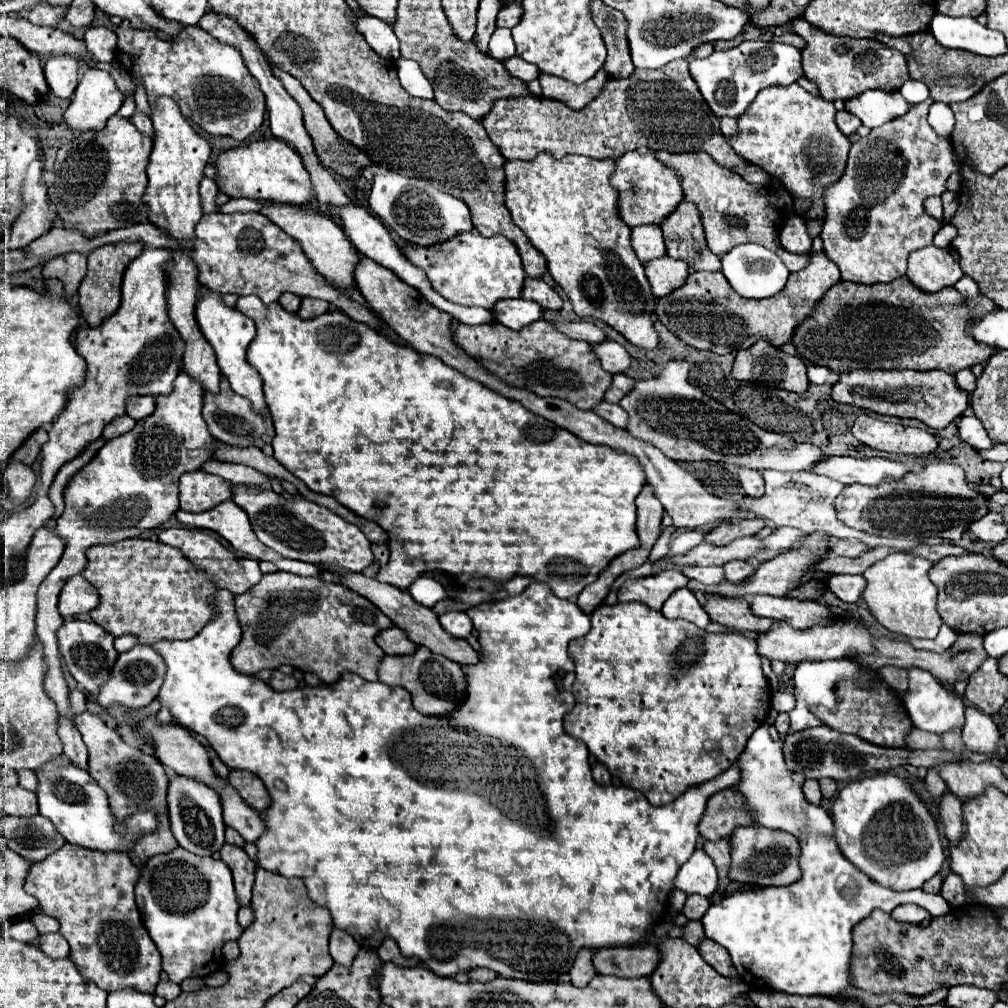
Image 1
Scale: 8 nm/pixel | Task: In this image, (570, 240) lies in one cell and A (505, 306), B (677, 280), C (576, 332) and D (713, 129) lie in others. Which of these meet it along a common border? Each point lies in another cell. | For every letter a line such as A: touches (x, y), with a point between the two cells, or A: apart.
A: apart
B: touches (649, 282)
C: touches (586, 319)
D: touches (561, 158)

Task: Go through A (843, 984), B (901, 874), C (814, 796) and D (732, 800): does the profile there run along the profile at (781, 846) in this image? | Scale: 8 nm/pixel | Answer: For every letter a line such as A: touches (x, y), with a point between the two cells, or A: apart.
A: touches (798, 859)
B: apart
C: apart
D: touches (740, 826)

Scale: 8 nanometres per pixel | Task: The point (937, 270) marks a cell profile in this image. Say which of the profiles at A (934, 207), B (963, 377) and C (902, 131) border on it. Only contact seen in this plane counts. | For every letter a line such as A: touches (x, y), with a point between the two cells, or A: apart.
A: apart
B: apart
C: touches (910, 255)

